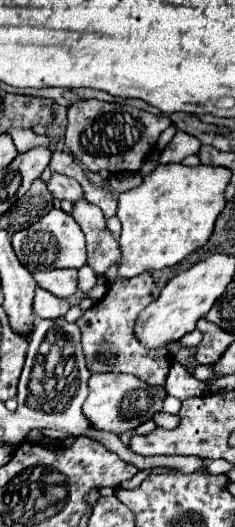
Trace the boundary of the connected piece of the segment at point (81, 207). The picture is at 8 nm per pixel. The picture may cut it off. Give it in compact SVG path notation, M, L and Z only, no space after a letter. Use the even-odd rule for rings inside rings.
M81 198L73 204L71 216L81 226L87 238L87 254L89 254L87 264L97 274L105 274L113 262L121 260L121 250L115 236L105 228L105 218L101 208L95 208L95 204Z

